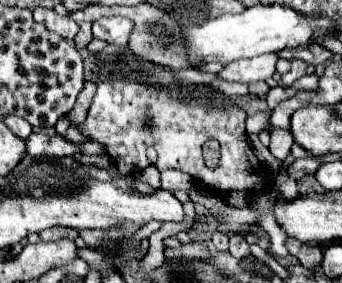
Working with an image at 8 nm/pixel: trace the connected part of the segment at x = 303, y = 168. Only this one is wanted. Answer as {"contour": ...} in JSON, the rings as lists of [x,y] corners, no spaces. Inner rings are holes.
{"contour":[[[305,156],[305,158],[301,158],[301,160],[295,160],[287,170],[289,170],[289,176],[291,176],[293,180],[299,180],[299,178],[303,178],[303,176],[309,176],[309,174],[317,172],[319,166],[321,166],[321,162],[319,162],[317,158]]]}

